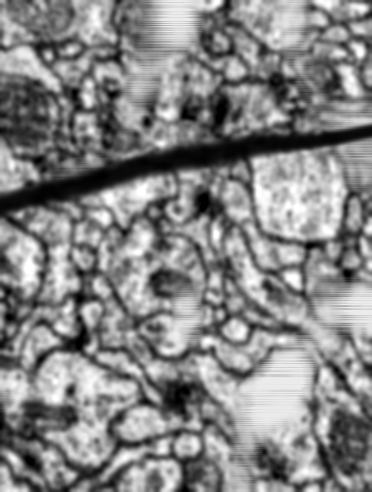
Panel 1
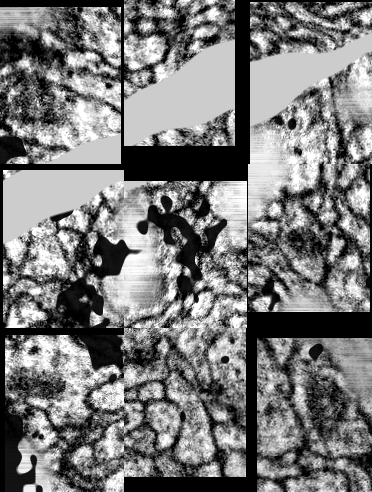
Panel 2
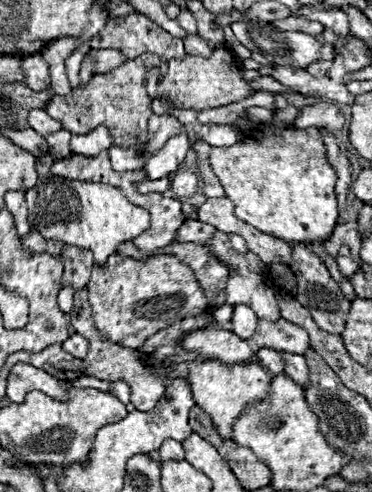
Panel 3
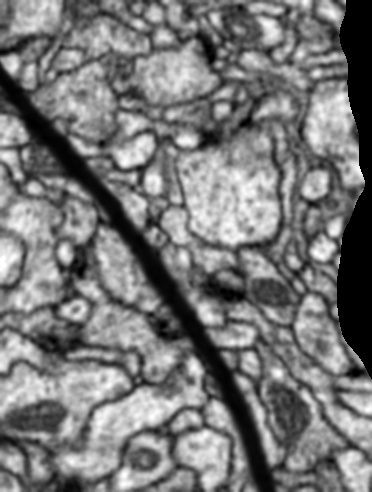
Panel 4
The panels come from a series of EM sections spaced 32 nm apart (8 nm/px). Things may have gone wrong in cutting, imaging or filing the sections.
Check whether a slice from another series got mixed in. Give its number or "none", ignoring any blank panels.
none

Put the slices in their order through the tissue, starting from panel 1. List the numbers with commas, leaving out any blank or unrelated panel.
1, 2, 4, 3

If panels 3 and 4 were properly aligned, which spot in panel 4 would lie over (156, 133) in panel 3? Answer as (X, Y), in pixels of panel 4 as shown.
(124, 126)

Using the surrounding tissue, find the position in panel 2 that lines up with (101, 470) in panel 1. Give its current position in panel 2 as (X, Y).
(80, 430)

